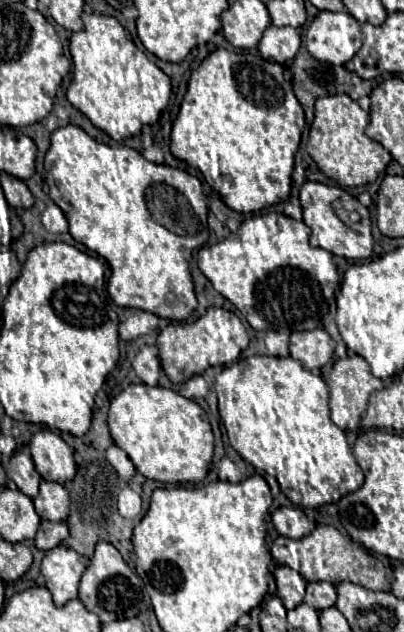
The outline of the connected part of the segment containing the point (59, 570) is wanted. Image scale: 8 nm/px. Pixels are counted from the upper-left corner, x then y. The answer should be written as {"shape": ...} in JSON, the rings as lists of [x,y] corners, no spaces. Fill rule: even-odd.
{"shape":[[[59,544],[49,550],[41,562],[41,574],[47,580],[47,588],[53,594],[55,606],[63,606],[67,600],[77,598],[81,574],[87,568],[87,560],[73,548]]]}

